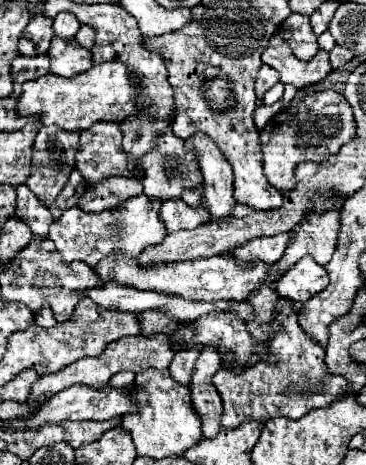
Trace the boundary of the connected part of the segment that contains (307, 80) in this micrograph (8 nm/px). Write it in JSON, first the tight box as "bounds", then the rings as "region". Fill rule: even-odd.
{"bounds":[262,34,334,90],"region":[[[278,34],[272,36],[266,52],[262,54],[262,62],[278,70],[280,82],[292,84],[296,90],[322,82],[334,70],[328,60],[328,52],[320,50],[310,62],[302,62],[290,52],[290,48],[286,48],[286,42]]]}

